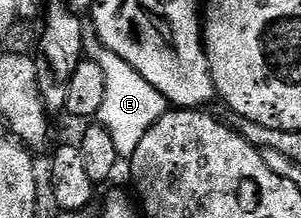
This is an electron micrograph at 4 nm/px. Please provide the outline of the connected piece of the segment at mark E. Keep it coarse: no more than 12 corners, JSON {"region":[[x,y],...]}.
{"region":[[88,36],[105,71],[98,124],[130,159],[169,102],[121,55]]}

